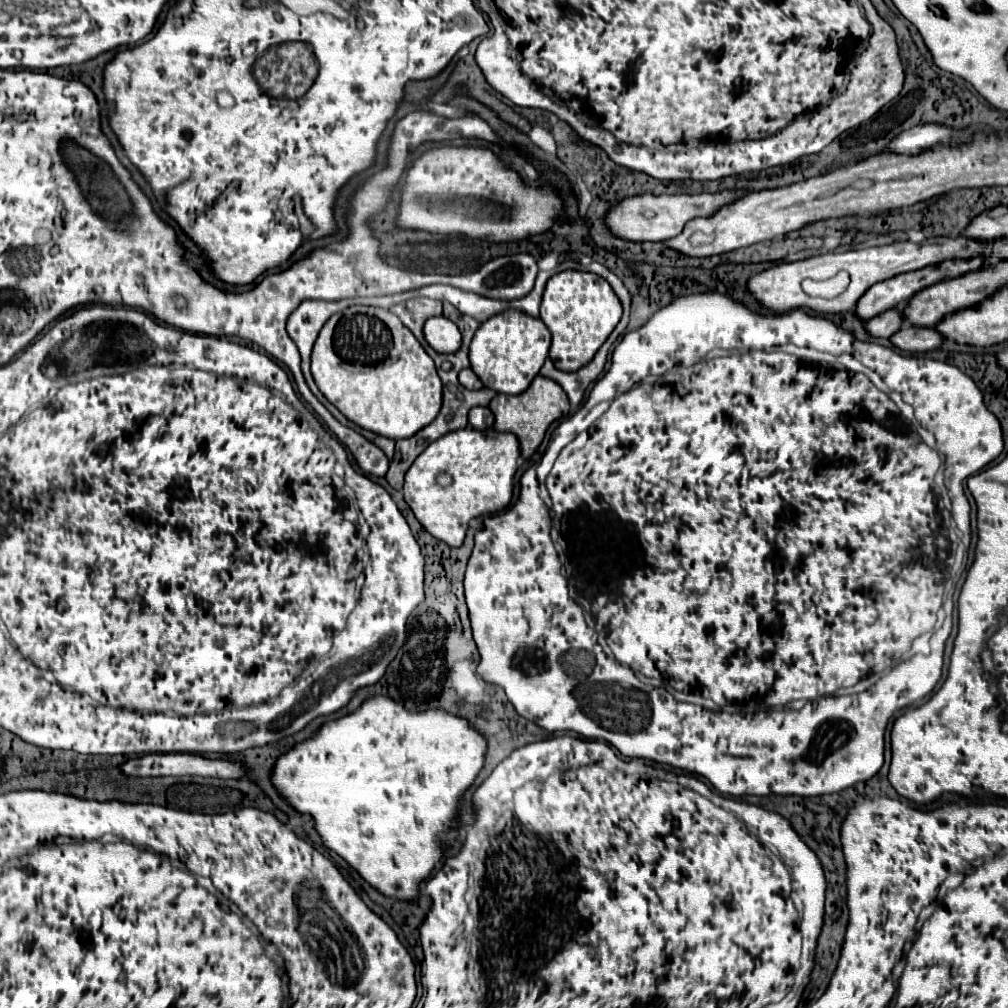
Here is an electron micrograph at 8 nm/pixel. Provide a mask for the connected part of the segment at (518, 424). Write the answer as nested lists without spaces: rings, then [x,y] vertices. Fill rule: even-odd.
[[[536,376],[532,380],[532,384],[528,386],[528,390],[524,394],[518,394],[518,396],[504,396],[504,394],[498,394],[490,406],[488,406],[494,416],[496,416],[496,422],[494,422],[494,428],[496,430],[502,430],[502,432],[512,432],[516,434],[518,442],[520,442],[520,454],[524,458],[530,458],[536,448],[540,446],[540,442],[544,440],[544,434],[548,430],[548,426],[562,418],[562,416],[568,416],[568,410],[570,410],[570,402],[568,402],[568,396],[566,392],[562,390],[562,386],[558,386],[554,380],[550,378],[544,378],[544,376]]]

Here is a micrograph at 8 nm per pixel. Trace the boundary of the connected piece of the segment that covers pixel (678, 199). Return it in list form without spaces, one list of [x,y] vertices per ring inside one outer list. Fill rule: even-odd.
[[[720,192],[720,194],[682,194],[682,196],[654,196],[654,194],[638,194],[616,202],[604,216],[604,226],[608,232],[620,240],[628,242],[662,242],[674,238],[682,232],[684,224],[698,216],[710,216],[720,206],[730,204],[748,192]]]

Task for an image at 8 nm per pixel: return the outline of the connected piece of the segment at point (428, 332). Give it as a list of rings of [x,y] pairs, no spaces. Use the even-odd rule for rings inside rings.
[[[436,316],[436,318],[426,320],[424,338],[440,354],[456,352],[460,348],[460,340],[462,340],[458,326],[444,316]]]

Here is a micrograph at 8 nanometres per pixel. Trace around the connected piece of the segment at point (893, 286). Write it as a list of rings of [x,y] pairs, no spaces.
[[[972,258],[972,260],[948,260],[948,262],[942,262],[940,266],[926,266],[922,270],[914,270],[914,272],[906,272],[906,274],[900,274],[900,276],[894,276],[890,280],[884,280],[884,282],[878,282],[874,284],[870,290],[866,290],[866,294],[858,300],[856,308],[854,308],[854,314],[866,322],[894,306],[902,306],[908,298],[912,298],[912,294],[916,294],[918,290],[926,288],[926,286],[932,286],[936,284],[938,280],[942,280],[944,276],[962,276],[966,272],[972,272],[972,270],[978,270],[980,266],[984,264],[982,258]]]

